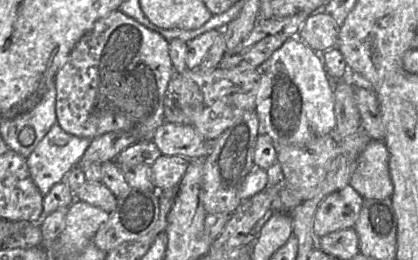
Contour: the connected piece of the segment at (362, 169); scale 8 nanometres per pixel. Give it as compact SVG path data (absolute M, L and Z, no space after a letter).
M370 141L366 146L358 158L350 185L364 199L391 200L394 188L384 141Z

